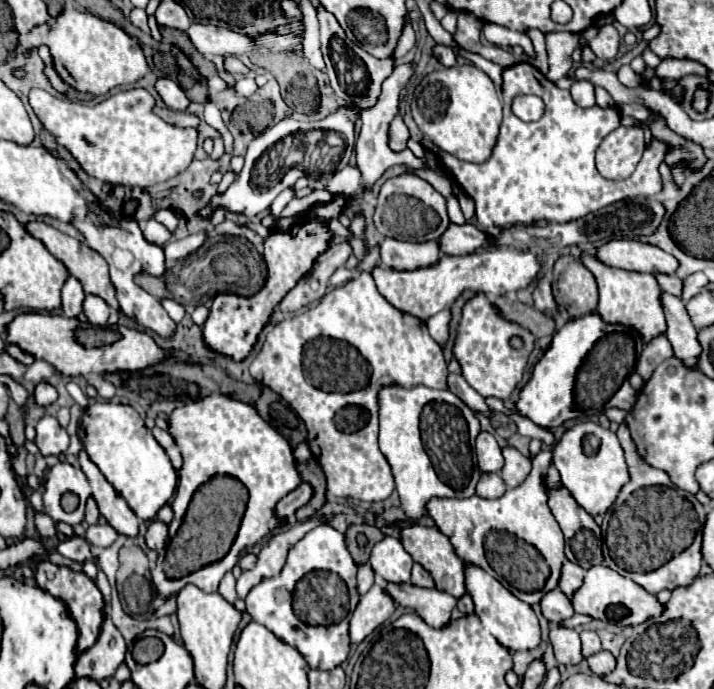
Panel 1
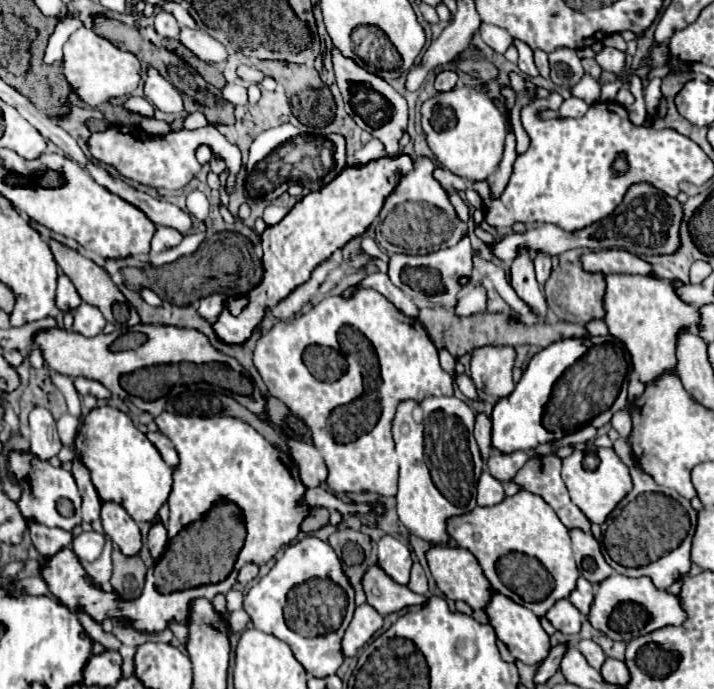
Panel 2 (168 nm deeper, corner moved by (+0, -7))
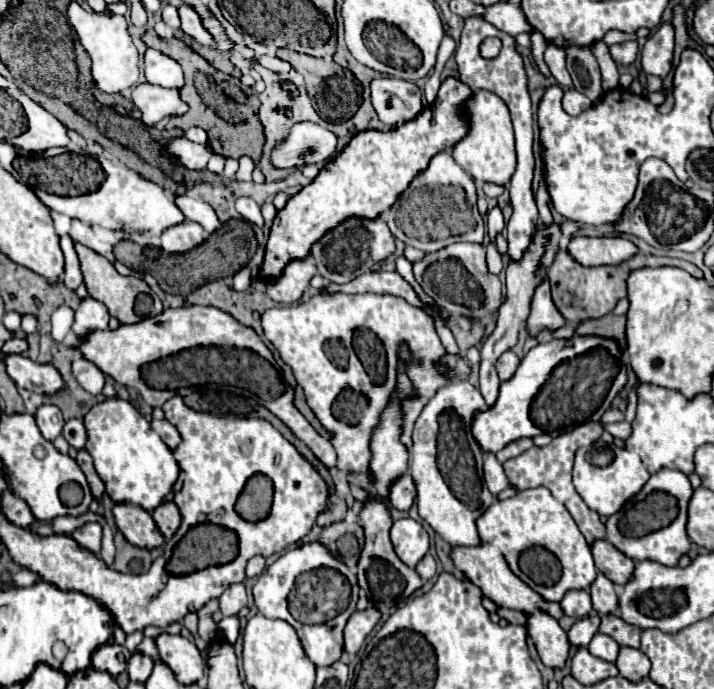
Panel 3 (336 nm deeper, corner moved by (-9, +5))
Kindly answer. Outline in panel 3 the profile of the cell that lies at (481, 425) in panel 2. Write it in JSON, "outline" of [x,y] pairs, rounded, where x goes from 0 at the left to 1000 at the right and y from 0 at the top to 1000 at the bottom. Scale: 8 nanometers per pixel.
{"outline":[[[754,325],[754,334],[751,334],[751,343],[748,343],[748,348],[745,348],[745,360],[739,363],[739,372],[734,372],[734,377],[728,377],[728,380],[714,380],[714,386],[709,389],[711,433],[709,433],[706,444],[700,447],[700,459],[697,459],[697,473],[695,473],[695,479],[678,493],[678,502],[675,502],[672,569],[675,569],[675,575],[678,575],[681,586],[683,586],[683,592],[689,592],[689,589],[695,586],[697,563],[700,563],[700,552],[697,552],[692,525],[697,522],[697,517],[700,517],[703,511],[709,511],[711,505],[717,505],[717,502],[723,499],[723,493],[725,493],[725,479],[728,479],[728,473],[731,473],[731,470],[737,467],[737,462],[739,462],[748,415],[756,409],[756,403],[759,403],[759,398],[762,398],[759,377],[762,377],[762,357],[765,357],[768,340],[770,340],[770,334],[765,334],[759,325]]]}

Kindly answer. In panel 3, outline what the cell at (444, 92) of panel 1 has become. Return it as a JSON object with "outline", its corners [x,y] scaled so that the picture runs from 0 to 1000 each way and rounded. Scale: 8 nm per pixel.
{"outline":[[[667,131],[650,148],[650,168],[655,177],[653,197],[633,212],[636,232],[667,261],[711,267],[723,247],[723,221],[720,221],[720,192],[711,168],[711,154],[692,134]]]}

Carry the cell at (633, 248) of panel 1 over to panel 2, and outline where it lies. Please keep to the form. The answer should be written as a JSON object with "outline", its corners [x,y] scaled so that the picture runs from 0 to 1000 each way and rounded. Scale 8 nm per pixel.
{"outline":[[[842,363],[825,366],[814,372],[814,386],[819,395],[842,395],[842,398],[898,398],[906,401],[912,395],[912,383],[881,369],[878,363]]]}

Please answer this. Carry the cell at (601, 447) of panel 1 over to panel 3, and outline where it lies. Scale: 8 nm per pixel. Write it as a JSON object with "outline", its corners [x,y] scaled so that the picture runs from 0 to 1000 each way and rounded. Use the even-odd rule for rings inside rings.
{"outline":[[[832,644],[826,650],[810,650],[807,653],[807,671],[804,671],[804,705],[807,705],[807,714],[815,720],[815,726],[829,737],[835,740],[838,746],[843,749],[857,749],[863,746],[877,726],[882,726],[891,714],[896,714],[896,708],[905,702],[908,697],[908,682],[902,679],[899,668],[880,656],[877,650],[866,650],[863,644]],[[835,659],[846,659],[852,662],[852,673],[846,676],[835,676],[826,665]]]}

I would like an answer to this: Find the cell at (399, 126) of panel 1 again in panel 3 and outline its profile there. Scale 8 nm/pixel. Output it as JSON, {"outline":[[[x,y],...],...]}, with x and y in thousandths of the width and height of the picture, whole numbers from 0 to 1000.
{"outline":[[[532,113],[518,119],[521,154],[529,171],[546,186],[563,183],[580,174],[591,160],[591,134],[580,119],[560,113]]]}

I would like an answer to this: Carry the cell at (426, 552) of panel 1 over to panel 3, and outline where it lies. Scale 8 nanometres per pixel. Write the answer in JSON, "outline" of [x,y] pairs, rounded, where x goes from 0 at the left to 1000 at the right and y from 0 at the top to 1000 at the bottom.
{"outline":[[[672,790],[672,792],[639,792],[633,795],[633,816],[636,821],[650,833],[653,842],[658,842],[664,851],[669,851],[675,856],[675,862],[681,868],[686,868],[692,877],[697,880],[709,880],[709,882],[717,882],[717,885],[728,885],[734,891],[742,891],[748,888],[754,880],[759,880],[770,894],[776,897],[787,897],[787,882],[784,877],[773,877],[773,874],[762,874],[756,871],[756,865],[751,865],[751,859],[745,859],[745,853],[739,853],[728,839],[723,839],[706,807],[689,792],[689,790]]]}

